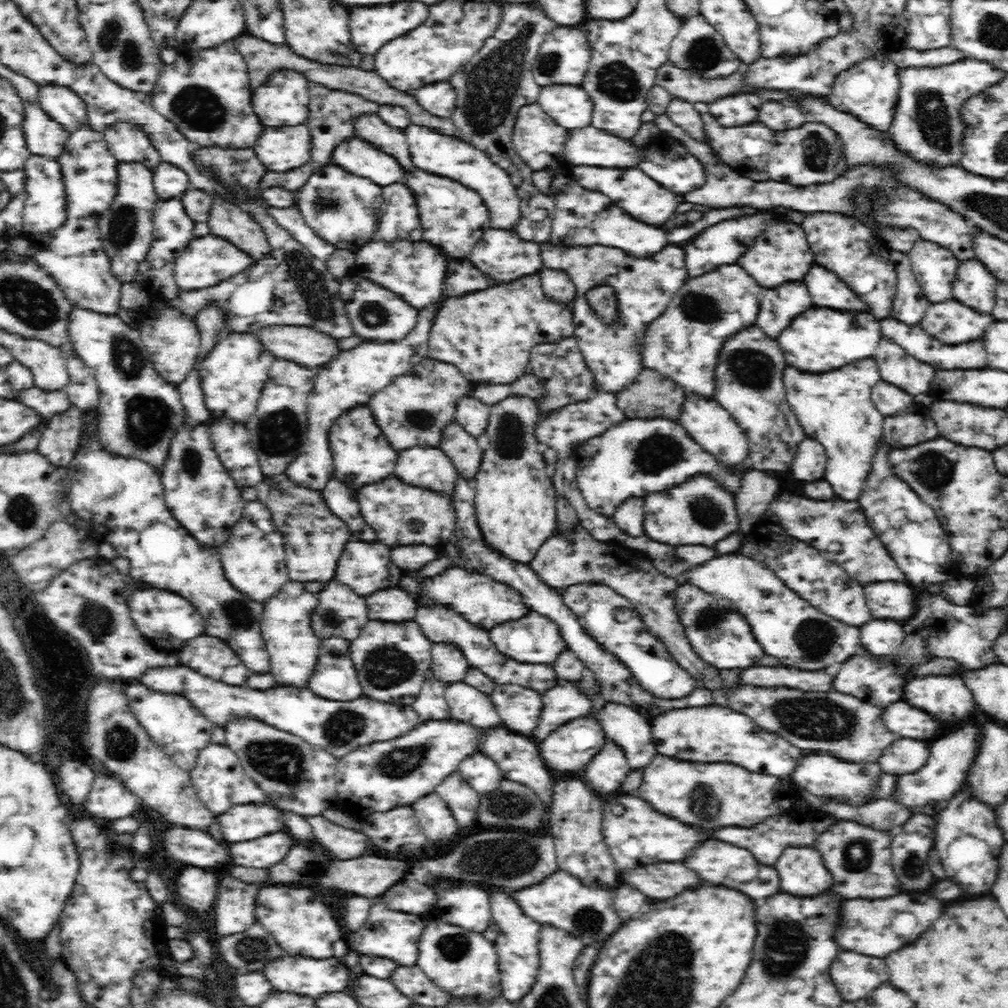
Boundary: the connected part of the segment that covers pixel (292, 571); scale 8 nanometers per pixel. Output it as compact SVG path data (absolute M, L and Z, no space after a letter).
M284 474L264 477L256 485L258 499L271 511L274 524L282 531L286 568L290 579L300 582L330 582L336 574L336 560L340 560L353 534L340 517L334 515L320 492L295 486Z

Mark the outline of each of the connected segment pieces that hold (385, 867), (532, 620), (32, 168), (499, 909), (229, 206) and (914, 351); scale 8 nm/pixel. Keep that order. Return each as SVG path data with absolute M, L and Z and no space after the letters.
M368 855L334 862L334 866L328 870L328 876L322 878L322 886L336 886L342 890L352 890L366 898L378 898L407 876L406 862L386 858L388 856Z
M534 611L528 612L522 618L493 626L488 633L490 642L496 646L496 650L516 662L551 665L566 649L564 639L559 633L559 626L548 617Z
M30 155L22 167L26 173L26 206L24 206L24 222L20 236L27 238L32 236L38 240L38 234L51 234L58 231L68 220L68 200L66 200L66 188L60 163L50 158L42 158L40 155Z
M490 894L491 922L497 929L494 948L498 957L500 996L512 1004L522 998L534 985L540 962L540 938L543 924L526 915L512 894Z
M216 194L210 212L210 234L228 240L232 245L246 253L253 263L273 256L273 246L261 226L250 213L242 212L236 203L223 200Z
M886 318L880 320L882 326L882 334L886 334L888 338L894 338L894 342L898 342L908 354L922 358L922 362L934 364L938 370L972 370L972 368L982 368L986 366L986 350L982 342L966 342L966 344L958 344L958 346L946 346L942 342L938 342L936 338L928 336L920 326L906 326L902 322L896 322L894 318Z

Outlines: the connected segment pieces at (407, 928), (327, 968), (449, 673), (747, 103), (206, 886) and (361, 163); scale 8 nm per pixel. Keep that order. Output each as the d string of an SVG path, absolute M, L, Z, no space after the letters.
M374 902L360 930L348 936L348 944L360 954L384 956L384 958L396 959L401 966L412 966L416 964L417 944L422 929L423 922L420 915L408 914L404 911L396 912L386 902Z
M285 954L282 958L272 960L262 973L274 985L276 991L290 991L315 1000L333 992L344 992L352 986L352 974L338 958L312 958L302 955Z
M452 642L432 643L431 655L429 675L438 677L448 684L462 681L470 667L462 649Z
M738 94L720 98L714 104L710 104L710 112L718 118L720 124L732 126L732 124L748 124L758 120L758 110L762 106L762 98L754 94Z
M188 868L180 876L174 876L172 882L186 906L192 906L196 912L208 912L213 908L218 890L218 880L214 874Z
M348 138L342 146L332 150L332 164L342 166L344 170L358 174L359 177L370 178L380 186L398 182L402 176L402 168L390 158L376 150L366 139Z

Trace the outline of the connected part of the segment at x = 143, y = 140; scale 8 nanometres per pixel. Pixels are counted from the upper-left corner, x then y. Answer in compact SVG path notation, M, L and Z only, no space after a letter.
M115 122L106 127L104 139L118 162L143 162L151 169L163 160L152 145L144 125L134 122Z

